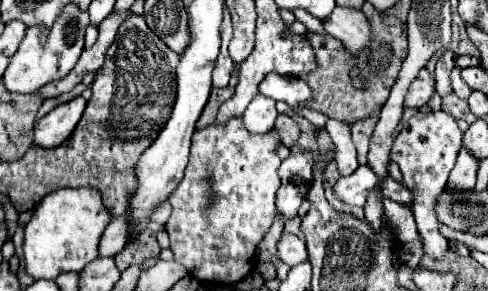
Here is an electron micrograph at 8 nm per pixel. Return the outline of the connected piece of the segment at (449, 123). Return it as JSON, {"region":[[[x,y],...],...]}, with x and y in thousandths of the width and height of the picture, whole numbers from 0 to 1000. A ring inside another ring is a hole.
{"region":[[[895,378],[895,385],[855,385],[842,399],[818,447],[801,502],[801,550],[809,550],[826,598],[826,632],[846,667],[846,735],[855,763],[855,790],[867,832],[867,866],[891,893],[908,893],[920,859],[920,825],[900,797],[900,749],[891,729],[895,680],[908,660],[920,591],[932,570],[932,543],[945,515],[945,447],[928,392]]]}

